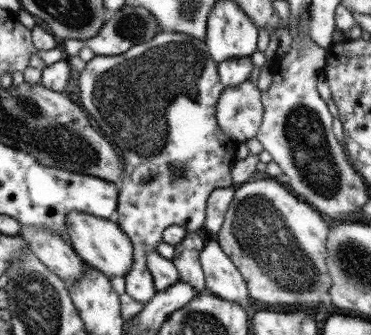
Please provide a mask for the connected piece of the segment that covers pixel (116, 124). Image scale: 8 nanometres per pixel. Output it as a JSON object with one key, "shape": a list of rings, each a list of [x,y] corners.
{"shape":[[[157,32],[151,39],[132,45],[125,53],[94,55],[77,77],[79,103],[97,123],[103,135],[119,149],[122,163],[114,222],[132,245],[132,264],[124,275],[124,292],[130,301],[147,303],[156,289],[146,266],[146,253],[161,242],[161,232],[169,225],[180,225],[195,232],[204,225],[207,196],[215,188],[233,185],[232,167],[237,159],[237,142],[218,125],[215,104],[224,88],[218,80],[216,64],[211,61],[203,40],[175,32]]]}

